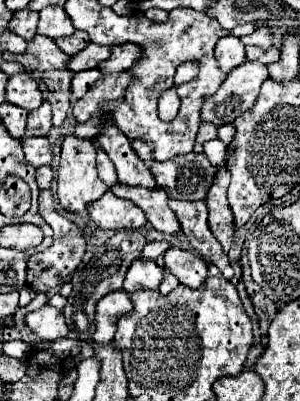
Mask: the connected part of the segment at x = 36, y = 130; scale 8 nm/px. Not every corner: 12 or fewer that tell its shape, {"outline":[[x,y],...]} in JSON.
{"outline":[[51,106],[29,112],[25,136],[47,136]]}

